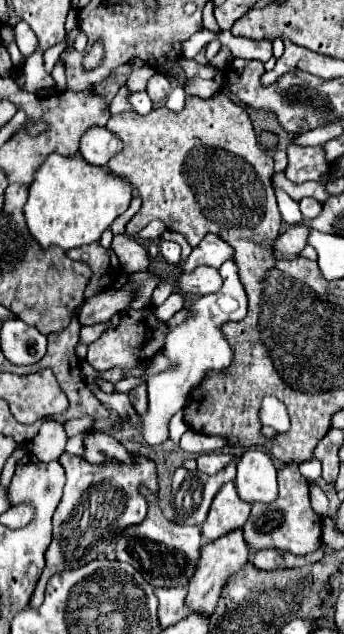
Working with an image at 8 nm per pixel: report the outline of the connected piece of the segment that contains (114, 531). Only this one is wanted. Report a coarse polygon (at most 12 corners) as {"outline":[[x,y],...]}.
{"outline":[[62,454],[64,496],[32,608],[56,572],[96,560],[146,516],[138,486],[156,466],[134,456],[88,464]]}

